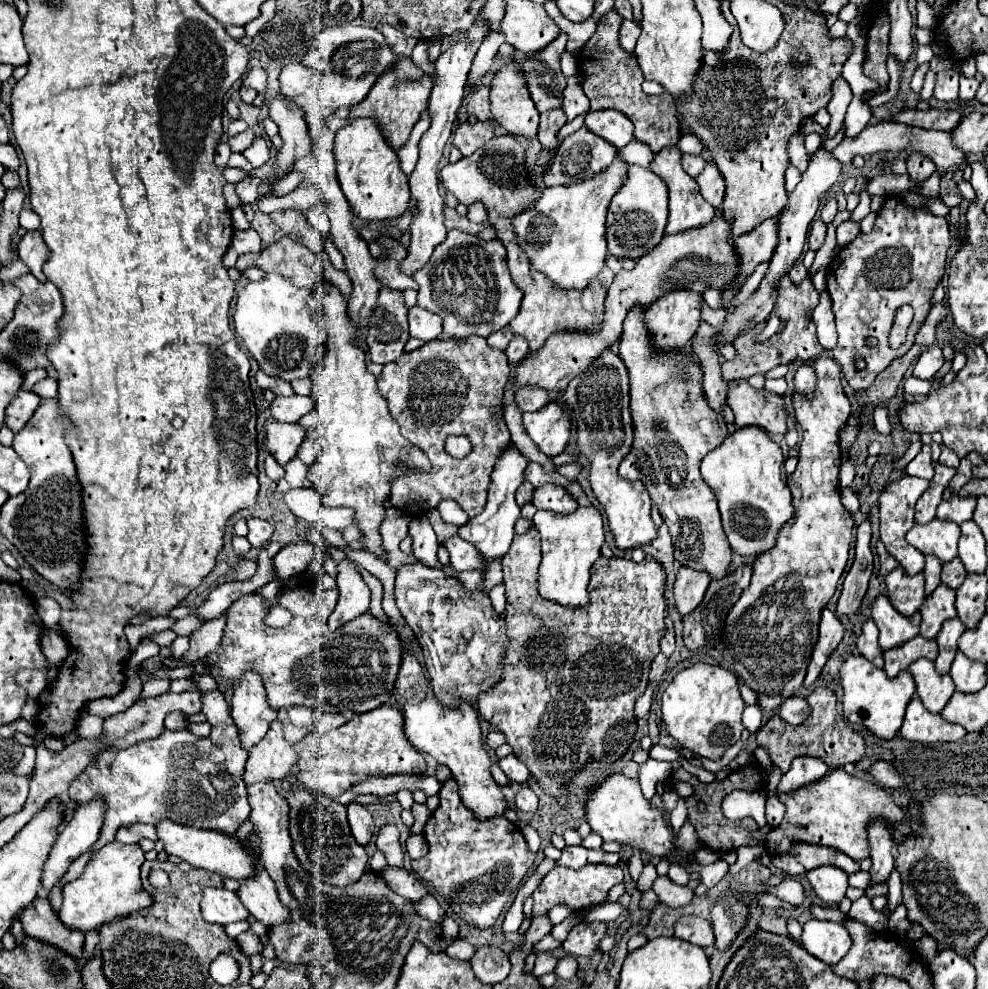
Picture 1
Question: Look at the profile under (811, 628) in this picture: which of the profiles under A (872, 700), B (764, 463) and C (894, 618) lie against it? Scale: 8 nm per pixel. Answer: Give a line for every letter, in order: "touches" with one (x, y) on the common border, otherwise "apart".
A: apart
B: touches (784, 523)
C: apart

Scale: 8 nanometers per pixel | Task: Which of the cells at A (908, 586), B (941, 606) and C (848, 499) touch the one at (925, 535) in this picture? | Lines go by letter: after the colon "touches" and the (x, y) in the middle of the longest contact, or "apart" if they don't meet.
A: apart
B: apart
C: apart

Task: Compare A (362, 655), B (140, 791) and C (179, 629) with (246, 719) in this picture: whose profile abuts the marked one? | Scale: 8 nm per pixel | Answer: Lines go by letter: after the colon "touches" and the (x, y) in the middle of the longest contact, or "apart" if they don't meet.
A: touches (263, 689)
B: touches (238, 732)
C: apart

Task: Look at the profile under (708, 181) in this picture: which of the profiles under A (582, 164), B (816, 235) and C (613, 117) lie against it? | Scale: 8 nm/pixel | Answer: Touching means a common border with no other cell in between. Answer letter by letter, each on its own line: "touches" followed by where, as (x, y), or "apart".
A: apart
B: apart
C: apart

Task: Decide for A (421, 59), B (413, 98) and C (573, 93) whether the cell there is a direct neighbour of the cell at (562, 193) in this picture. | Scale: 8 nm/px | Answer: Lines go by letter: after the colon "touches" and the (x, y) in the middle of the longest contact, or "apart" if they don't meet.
A: apart
B: apart
C: apart

